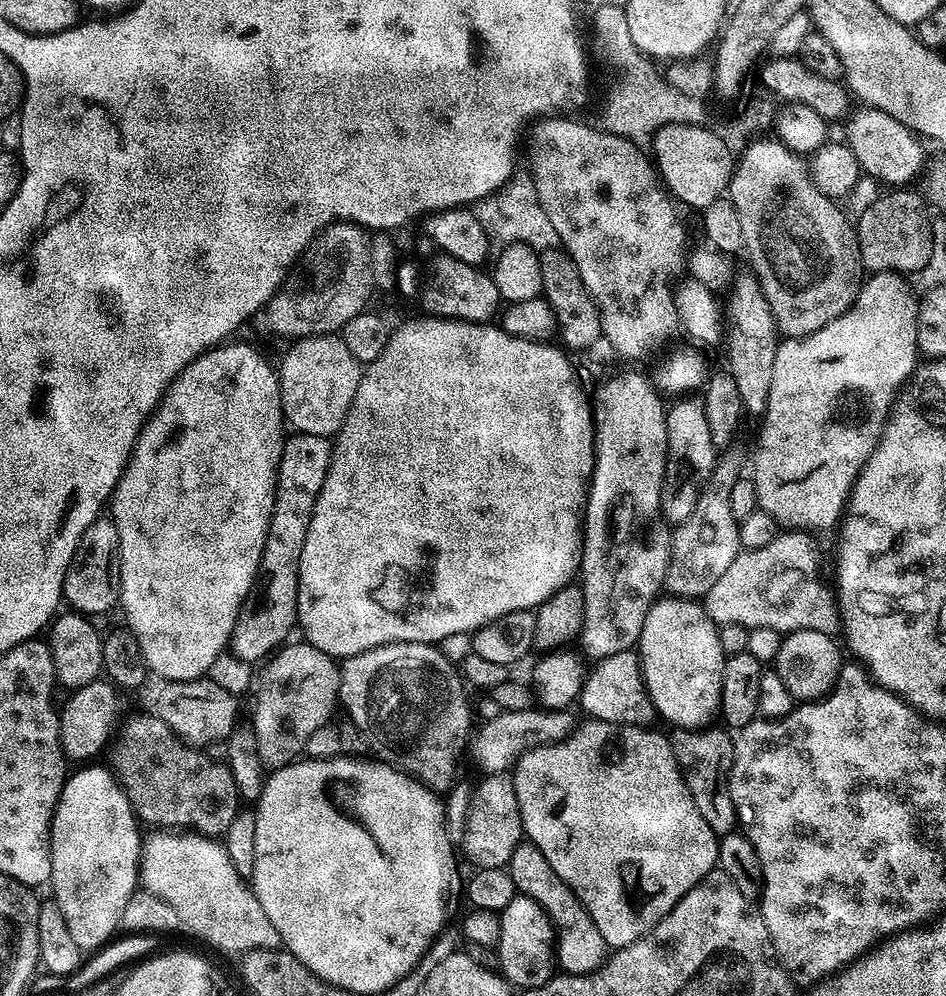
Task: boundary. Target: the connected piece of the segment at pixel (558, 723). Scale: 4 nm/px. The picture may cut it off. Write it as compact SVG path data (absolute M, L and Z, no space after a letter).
M533 706L530 710L504 712L498 718L485 720L479 725L480 729L479 727L475 729L470 740L472 760L481 768L481 773L507 773L520 756L524 752L529 752L531 748L541 748L543 744L557 744L558 741L565 740L578 724L574 713L575 711L563 708L541 710Z

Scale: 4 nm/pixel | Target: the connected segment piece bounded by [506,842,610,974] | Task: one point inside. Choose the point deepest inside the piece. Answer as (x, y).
(579, 948)

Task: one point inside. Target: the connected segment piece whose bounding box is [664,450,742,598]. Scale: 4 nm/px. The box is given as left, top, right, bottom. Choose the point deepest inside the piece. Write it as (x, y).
(702, 547)

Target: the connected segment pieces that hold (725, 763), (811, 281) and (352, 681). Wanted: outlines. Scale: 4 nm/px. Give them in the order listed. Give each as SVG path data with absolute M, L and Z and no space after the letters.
M716 727L676 728L670 739L680 772L690 790L690 798L694 798L694 806L698 806L702 818L706 818L706 826L710 826L710 830L721 837L737 831L738 821L736 807L728 789L728 775L734 762L733 737L723 727Z
M756 138L749 143L748 147L742 153L744 161L735 165L732 180L728 183L727 199L731 200L732 205L738 210L738 214L742 218L742 226L744 227L745 245L754 252L754 264L756 266L755 275L758 277L764 296L772 304L772 313L776 319L776 327L785 337L795 338L797 336L809 336L818 330L822 330L822 326L826 326L830 322L834 322L834 318L838 318L845 310L852 307L856 303L856 295L860 292L862 285L866 280L866 269L862 258L860 257L860 247L858 246L858 238L856 237L856 229L853 221L848 221L848 216L839 208L837 201L831 196L822 194L822 190L818 190L818 186L814 186L812 181L812 173L809 165L806 163L803 155L794 153L781 144L779 139L760 140Z
M383 644L382 646L378 646L377 648L371 648L370 650L366 650L362 654L358 654L357 656L349 656L347 659L343 661L343 663L340 664L340 699L339 703L342 705L342 708L345 708L345 712L347 714L347 717L353 722L357 724L357 726L360 728L360 731L362 733L367 734L369 737L377 736L378 739L380 739L380 744L384 748L389 748L390 751L393 752L396 757L394 757L395 763L399 765L399 767L403 768L405 772L413 775L416 777L417 780L424 781L425 784L428 785L429 788L435 790L437 793L444 794L451 789L453 783L454 783L454 777L452 775L456 772L456 752L460 752L463 750L465 751L466 748L466 741L469 739L470 736L470 729L473 727L472 720L474 721L474 712L473 709L470 707L470 700L468 704L468 696L466 693L464 693L464 688L466 689L465 681L462 679L461 673L458 671L457 665L454 665L450 663L447 658L441 654L439 647L430 645L430 644Z

